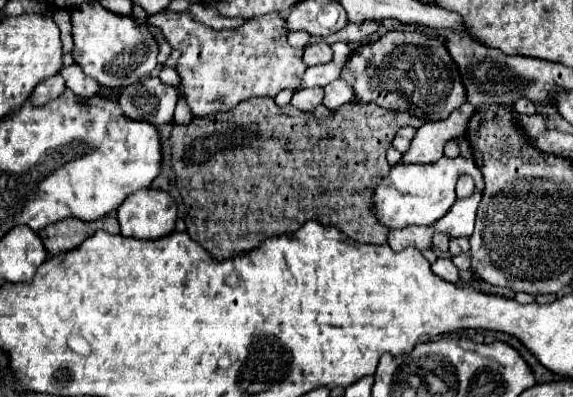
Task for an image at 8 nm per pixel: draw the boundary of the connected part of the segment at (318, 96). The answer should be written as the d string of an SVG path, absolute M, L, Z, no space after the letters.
M305 88L301 92L293 94L291 104L299 110L313 110L323 102L323 88Z

